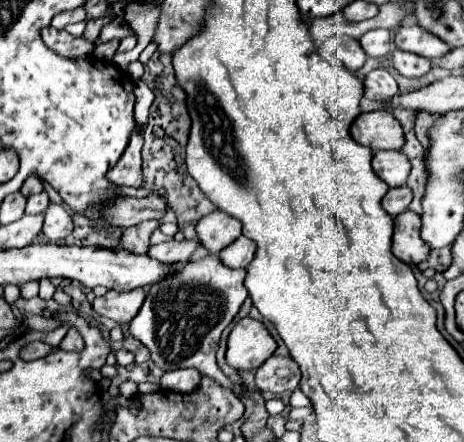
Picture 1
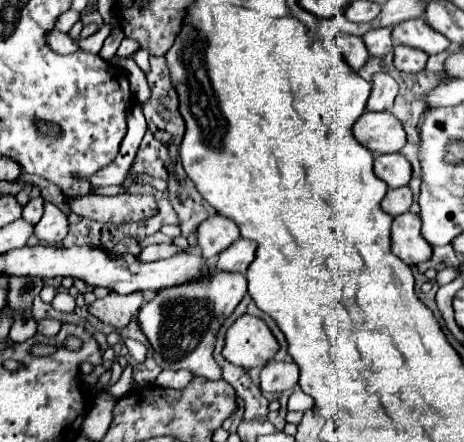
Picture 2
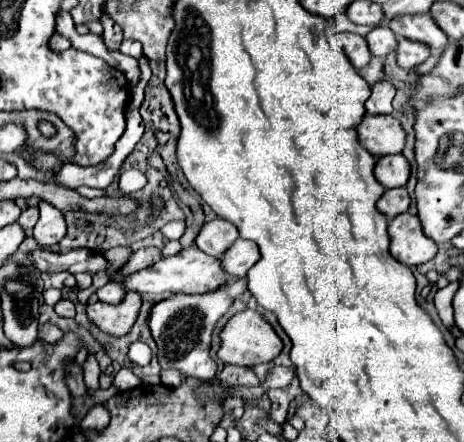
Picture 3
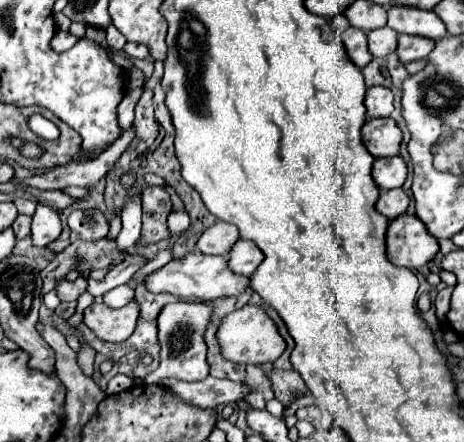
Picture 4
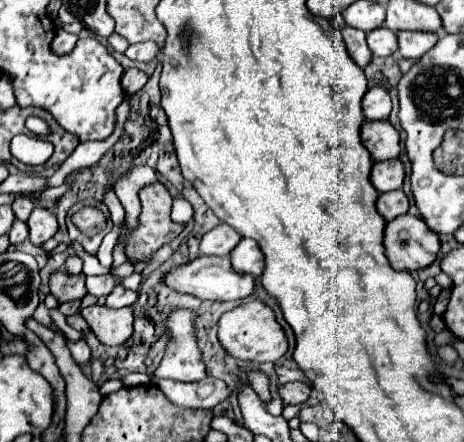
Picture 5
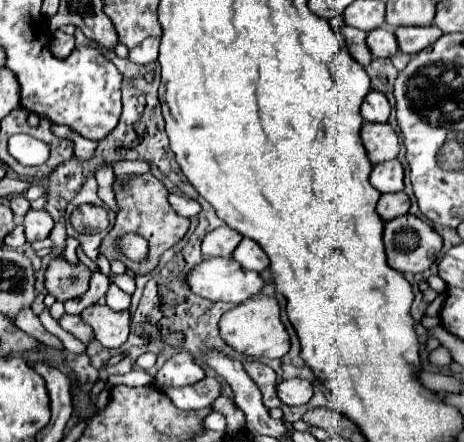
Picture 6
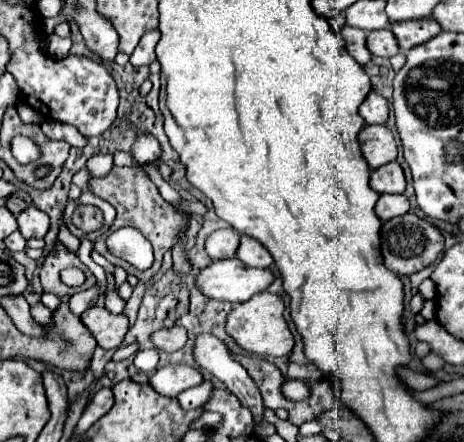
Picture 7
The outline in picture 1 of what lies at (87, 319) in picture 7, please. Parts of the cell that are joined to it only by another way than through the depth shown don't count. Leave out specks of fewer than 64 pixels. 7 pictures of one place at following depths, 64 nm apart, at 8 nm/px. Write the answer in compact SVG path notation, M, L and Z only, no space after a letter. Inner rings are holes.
M136 288L134 292L108 292L102 298L96 298L92 302L92 310L104 318L110 318L118 324L128 324L140 310L146 294L142 288Z

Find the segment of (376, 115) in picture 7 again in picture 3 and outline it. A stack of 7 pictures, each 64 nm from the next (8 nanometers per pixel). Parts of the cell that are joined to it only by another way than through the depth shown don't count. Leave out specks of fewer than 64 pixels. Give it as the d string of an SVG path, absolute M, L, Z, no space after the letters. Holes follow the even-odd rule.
M378 82L372 86L372 96L366 102L368 114L392 114L392 98L396 88L388 82Z

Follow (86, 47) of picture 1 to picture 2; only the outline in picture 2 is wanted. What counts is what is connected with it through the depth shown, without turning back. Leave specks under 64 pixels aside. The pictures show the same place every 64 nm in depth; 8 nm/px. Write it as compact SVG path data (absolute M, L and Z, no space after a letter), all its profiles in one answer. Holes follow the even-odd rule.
M52 30L52 32L48 34L48 46L50 46L54 52L58 52L58 54L68 54L68 52L76 52L76 50L78 50L76 42L74 42L68 34L64 34L64 32L60 32L60 30Z

